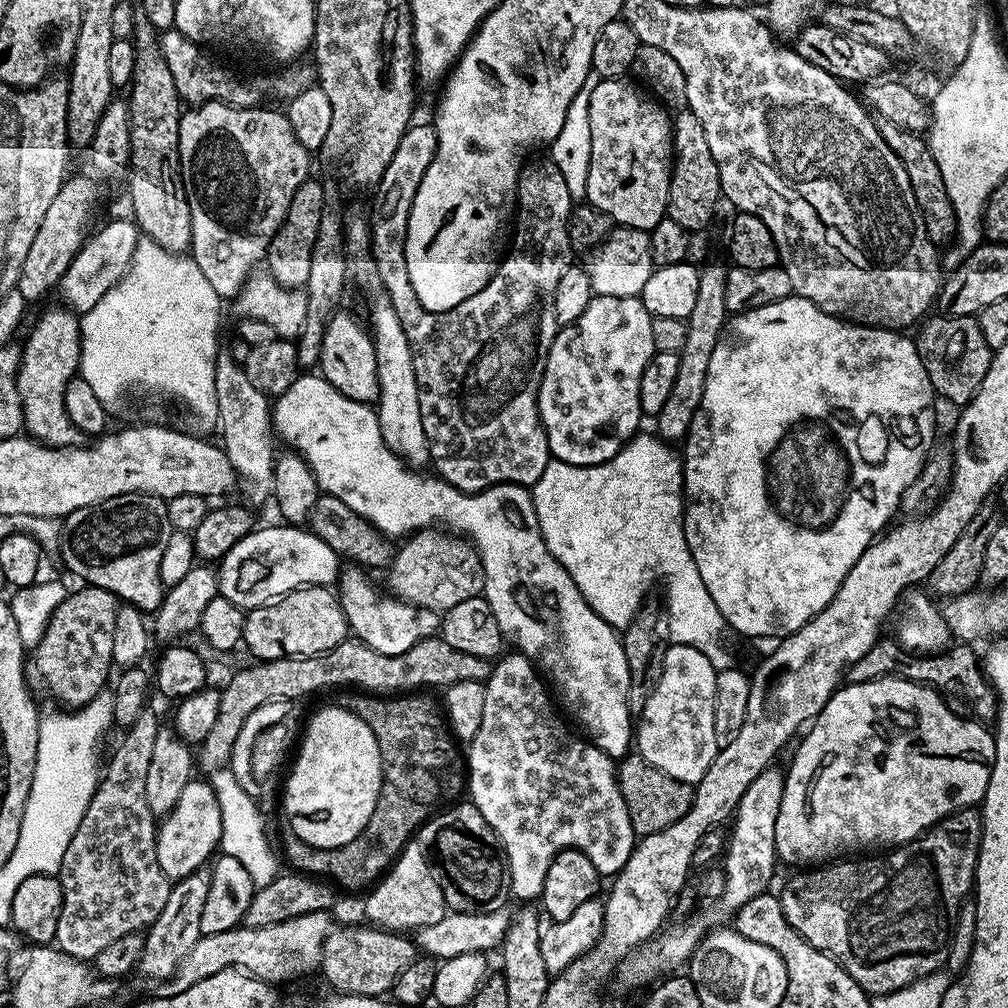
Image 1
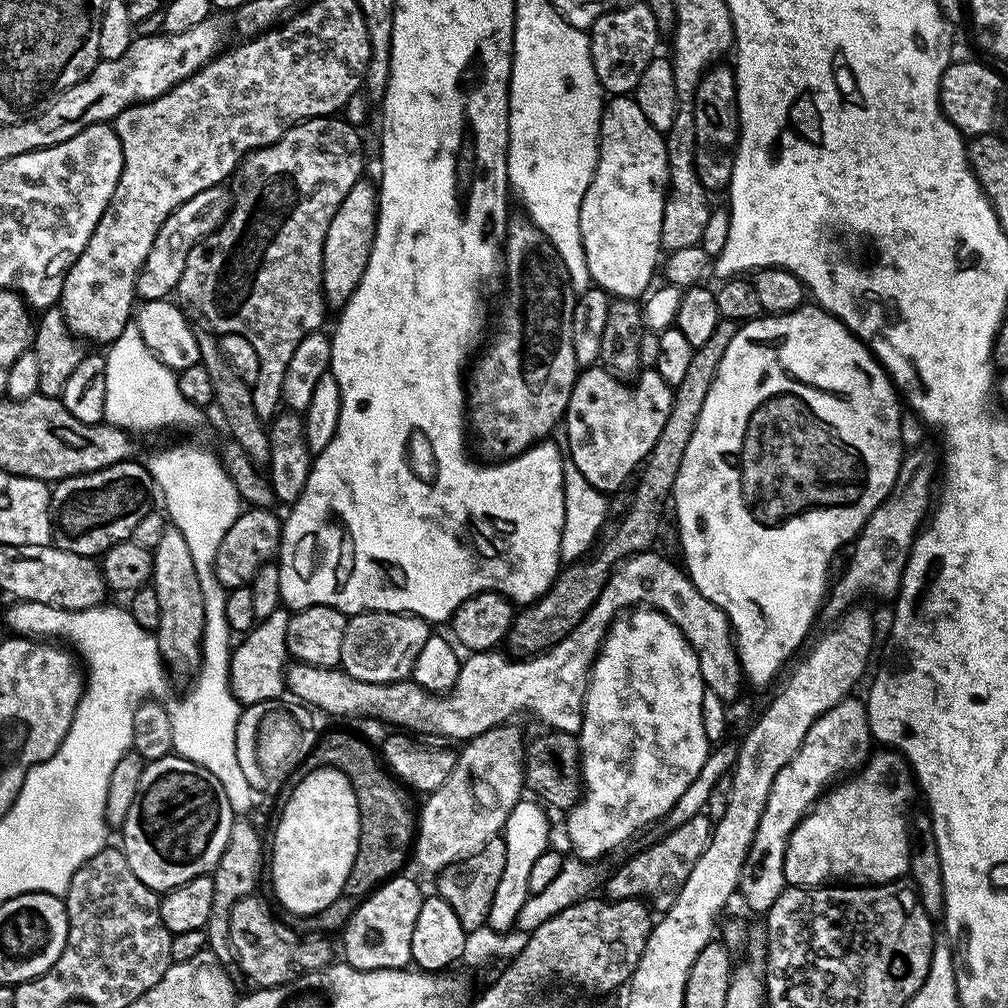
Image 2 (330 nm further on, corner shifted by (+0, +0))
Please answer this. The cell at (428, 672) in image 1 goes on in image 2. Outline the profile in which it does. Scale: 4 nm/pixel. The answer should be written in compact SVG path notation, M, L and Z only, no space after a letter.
M721 319L718 326L714 326L714 334L710 334L708 341L696 348L694 358L690 358L690 366L682 382L675 384L672 389L670 418L666 418L666 426L662 426L658 442L654 442L647 460L639 469L640 485L632 501L627 501L622 515L617 519L621 520L617 522L616 529L612 533L609 531L599 541L590 558L581 558L561 567L546 594L536 596L533 604L526 605L521 612L519 609L513 615L506 637L507 651L513 657L538 656L562 642L562 638L566 638L566 634L570 634L570 630L574 630L574 626L586 618L586 610L598 602L598 594L602 594L602 586L606 586L616 565L627 556L649 551L655 545L652 543L659 538L660 527L664 524L664 496L666 500L676 484L678 470L682 466L682 454L686 454L686 446L690 446L690 438L694 438L694 426L698 426L698 418L702 414L702 402L706 402L706 394L710 394L710 386L722 362L722 354L726 354L726 346L730 346L730 338L734 338L737 327L737 321Z

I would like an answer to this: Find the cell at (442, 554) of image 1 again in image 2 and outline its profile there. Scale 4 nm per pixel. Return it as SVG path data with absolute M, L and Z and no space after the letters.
M357 612L348 616L346 635L342 638L340 668L371 684L407 680L414 670L414 658L418 658L429 635L428 621L409 612Z

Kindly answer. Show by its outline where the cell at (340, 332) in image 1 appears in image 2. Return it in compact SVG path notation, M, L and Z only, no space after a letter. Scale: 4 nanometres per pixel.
M362 178L342 198L342 206L334 214L330 226L326 229L326 242L322 250L322 290L324 303L329 309L339 310L358 290L362 274L370 262L372 243L376 237L376 217L378 215L378 188L368 178Z

